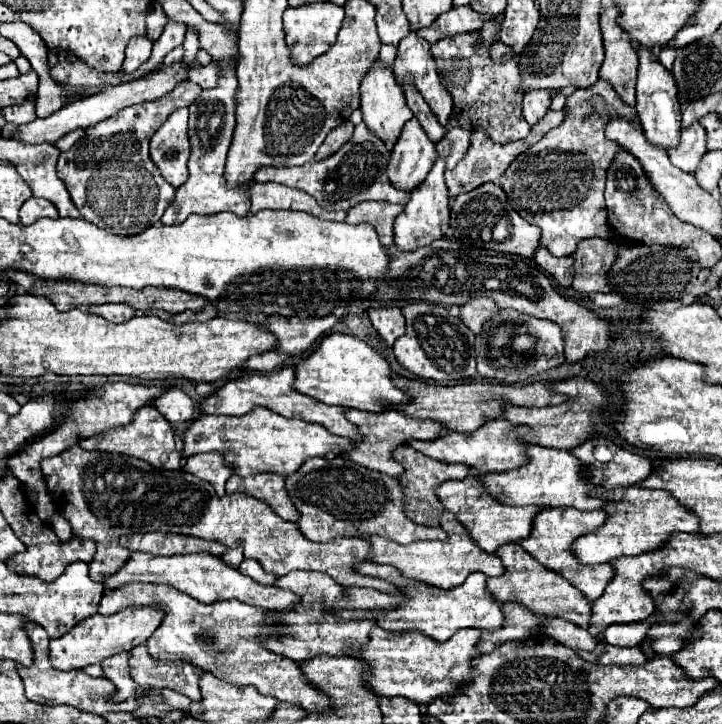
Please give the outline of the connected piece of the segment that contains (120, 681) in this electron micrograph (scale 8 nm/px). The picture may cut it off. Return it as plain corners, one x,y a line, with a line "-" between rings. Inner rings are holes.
123,652
119,656
111,656
105,662
101,662
103,666
103,676
109,678
115,686
117,686
117,694
119,700
127,700
129,696
141,696
143,688
139,688
127,668
127,660
129,660
129,652

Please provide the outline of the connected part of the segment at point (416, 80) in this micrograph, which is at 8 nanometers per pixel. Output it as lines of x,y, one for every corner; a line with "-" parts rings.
409,34
403,38
397,48
393,72
399,84
403,84
405,80
411,80
417,92
425,98
425,102
437,114
439,122
445,126
453,110
453,102
449,92
439,80
439,72
431,56
431,44
415,34

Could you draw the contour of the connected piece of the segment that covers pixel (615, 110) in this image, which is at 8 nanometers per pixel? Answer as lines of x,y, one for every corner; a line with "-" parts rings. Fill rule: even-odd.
597,80
591,88
575,90
571,96
567,96
565,106
567,112
563,124
545,134
527,152
517,156
501,176
501,186
509,204
515,206
517,212
529,220
529,224
541,228
543,246
553,256
571,256
581,238
611,236
603,190
607,168
611,166
611,160
617,156
617,152
623,150
623,146
605,136
605,126
612,117
635,120
635,110
619,100
615,88
611,88
611,84
605,80
-
593,94
601,94
607,102
605,116
595,114
595,110
587,104
589,96
-
587,114
591,114
589,120
585,120

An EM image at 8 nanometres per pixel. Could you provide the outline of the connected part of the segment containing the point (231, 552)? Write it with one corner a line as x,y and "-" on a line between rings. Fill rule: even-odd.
237,544
235,548
229,548
221,558
223,558
227,564
231,564
233,568
239,568
239,564
241,564
243,558
245,558
245,556
243,556
243,544

